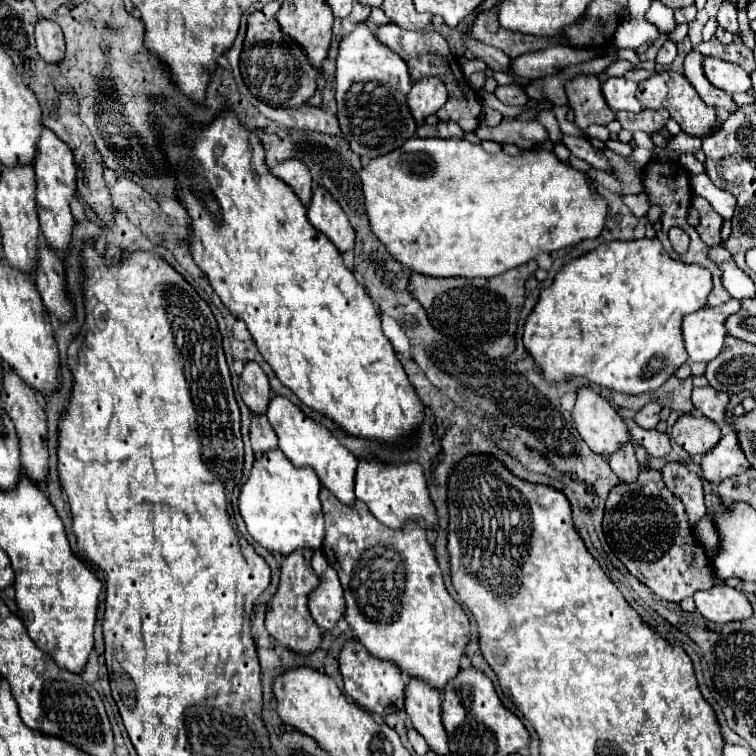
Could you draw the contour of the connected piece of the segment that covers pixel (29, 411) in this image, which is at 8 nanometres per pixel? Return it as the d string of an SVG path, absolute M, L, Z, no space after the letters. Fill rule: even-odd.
M6 369L8 373L4 373L4 383L2 383L2 405L6 409L6 413L10 415L10 419L16 425L18 437L20 437L20 451L22 451L22 469L26 473L26 477L30 477L32 483L42 485L48 479L48 427L46 427L46 413L42 403L38 403L36 393L26 387L26 383L12 371Z

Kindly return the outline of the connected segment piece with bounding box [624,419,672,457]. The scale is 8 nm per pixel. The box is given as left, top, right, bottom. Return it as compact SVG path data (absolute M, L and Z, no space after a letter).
M624 419L624 421L628 425L628 431L634 433L632 435L634 443L644 445L650 455L654 455L654 457L666 457L672 451L672 445L670 445L670 439L668 439L666 433L660 433L656 429L642 429L632 419Z

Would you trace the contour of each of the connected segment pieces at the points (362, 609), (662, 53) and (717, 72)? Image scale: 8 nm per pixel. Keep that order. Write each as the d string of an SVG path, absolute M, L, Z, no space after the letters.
M324 487L320 491L320 501L326 519L326 539L322 551L340 577L346 601L344 619L354 629L356 639L376 659L390 661L410 677L416 677L442 691L444 685L460 671L460 659L470 643L470 621L462 605L456 603L446 591L442 571L434 557L434 549L428 543L426 531L414 523L404 527L404 531L390 531L386 525L374 519L362 501L348 507L332 497L332 493Z
M668 39L668 41L662 45L662 49L658 51L656 63L660 63L660 65L670 65L670 63L674 61L674 57L676 57L676 43Z
M706 57L704 73L712 85L724 89L728 95L746 93L752 89L750 75L742 71L742 67L738 67L736 63L726 63L724 59L716 59L716 57Z

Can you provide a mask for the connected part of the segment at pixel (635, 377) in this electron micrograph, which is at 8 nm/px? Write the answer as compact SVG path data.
M654 239L610 241L564 265L554 283L542 289L524 323L524 347L550 383L584 377L616 393L640 395L656 391L674 371L688 361L682 343L682 317L704 307L712 291L712 275L700 265L672 259Z

